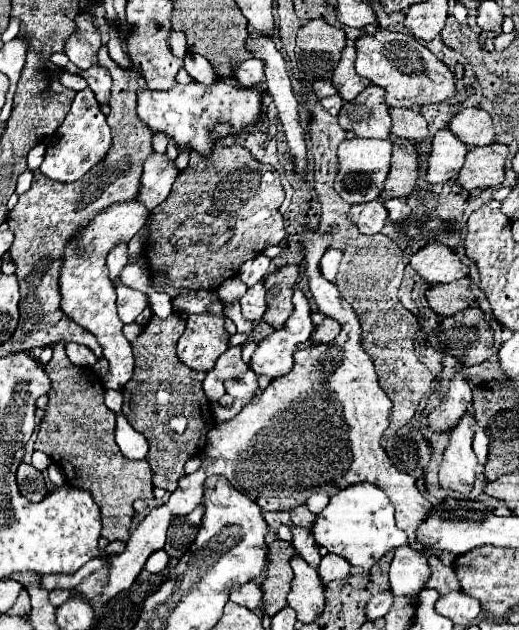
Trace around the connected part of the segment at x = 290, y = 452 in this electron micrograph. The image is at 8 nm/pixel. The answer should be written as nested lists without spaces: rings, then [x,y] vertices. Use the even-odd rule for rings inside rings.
[[[304,227],[302,231],[304,235],[304,259],[306,259],[306,273],[310,279],[310,291],[312,297],[316,301],[316,307],[320,313],[326,313],[328,317],[332,317],[334,321],[338,321],[342,325],[342,331],[336,335],[336,339],[330,345],[312,345],[308,349],[300,349],[296,351],[294,359],[294,369],[284,375],[278,377],[274,381],[270,381],[270,385],[254,397],[254,403],[248,403],[234,419],[218,423],[208,435],[206,435],[206,449],[204,449],[204,461],[200,465],[198,471],[184,475],[178,481],[178,489],[170,495],[168,503],[162,507],[152,509],[136,527],[136,531],[130,535],[126,549],[118,555],[110,555],[108,559],[108,583],[106,589],[102,589],[102,595],[98,599],[92,599],[90,605],[96,609],[102,603],[106,603],[108,599],[112,599],[114,595],[118,595],[120,591],[130,589],[130,585],[136,581],[138,573],[142,571],[146,559],[164,547],[166,543],[166,529],[172,521],[174,515],[186,515],[186,511],[192,511],[196,507],[202,505],[202,497],[204,497],[204,481],[208,475],[224,475],[228,477],[228,481],[242,491],[244,495],[248,495],[254,503],[258,503],[262,507],[262,511],[290,511],[298,505],[304,505],[308,495],[312,493],[328,493],[334,495],[340,489],[344,489],[346,485],[358,483],[358,481],[370,481],[372,485],[376,485],[378,489],[382,489],[398,515],[398,529],[402,529],[408,539],[410,539],[410,547],[418,553],[426,553],[428,547],[418,543],[416,539],[416,529],[418,525],[426,519],[426,515],[432,511],[432,503],[416,489],[414,479],[406,473],[400,473],[392,461],[388,459],[386,451],[380,445],[382,433],[386,431],[388,423],[390,423],[390,409],[392,409],[392,401],[386,397],[386,393],[380,389],[378,385],[378,377],[374,371],[374,363],[368,357],[368,353],[362,349],[360,345],[360,323],[358,317],[354,315],[352,307],[342,299],[342,295],[338,293],[336,285],[322,279],[318,263],[322,259],[322,255],[326,253],[328,245],[330,245],[330,235],[322,235],[320,231],[312,231],[308,227]]]

